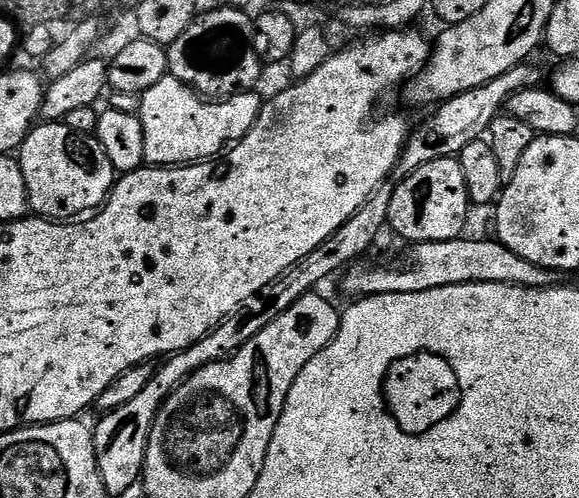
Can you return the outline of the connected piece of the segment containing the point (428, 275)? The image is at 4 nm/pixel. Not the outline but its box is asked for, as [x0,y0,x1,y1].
[342,236,554,299]

